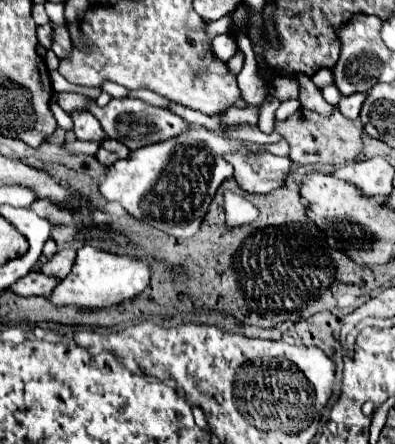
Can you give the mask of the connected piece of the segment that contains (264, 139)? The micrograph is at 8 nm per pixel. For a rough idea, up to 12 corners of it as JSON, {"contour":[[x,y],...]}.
{"contour":[[250,123],[236,125],[222,135],[252,141],[252,143],[276,143],[282,140],[280,133],[262,133]]}

